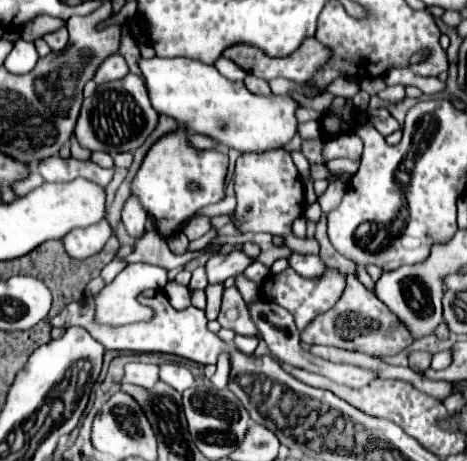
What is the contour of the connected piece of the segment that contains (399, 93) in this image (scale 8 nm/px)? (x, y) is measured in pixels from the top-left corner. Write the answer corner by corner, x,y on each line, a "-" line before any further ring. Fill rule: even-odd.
389,86
383,92
379,92
379,98
389,102
401,102
405,98
405,86

